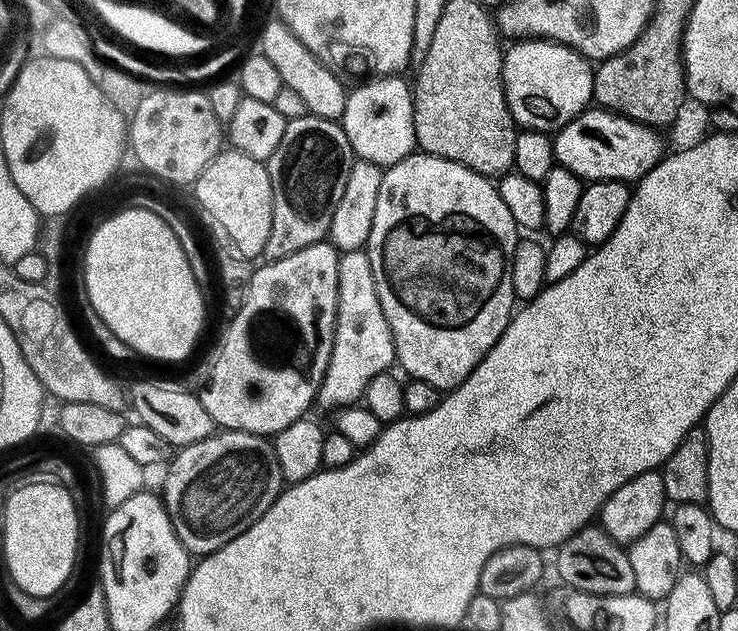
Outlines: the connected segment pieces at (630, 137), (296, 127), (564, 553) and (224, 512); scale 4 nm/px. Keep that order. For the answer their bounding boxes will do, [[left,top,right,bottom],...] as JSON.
[[552,106,665,182],[263,114,354,260],[556,526,636,596],[162,430,286,558]]

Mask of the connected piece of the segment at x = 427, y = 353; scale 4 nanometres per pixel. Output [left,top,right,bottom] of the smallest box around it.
[366,150,518,390]

